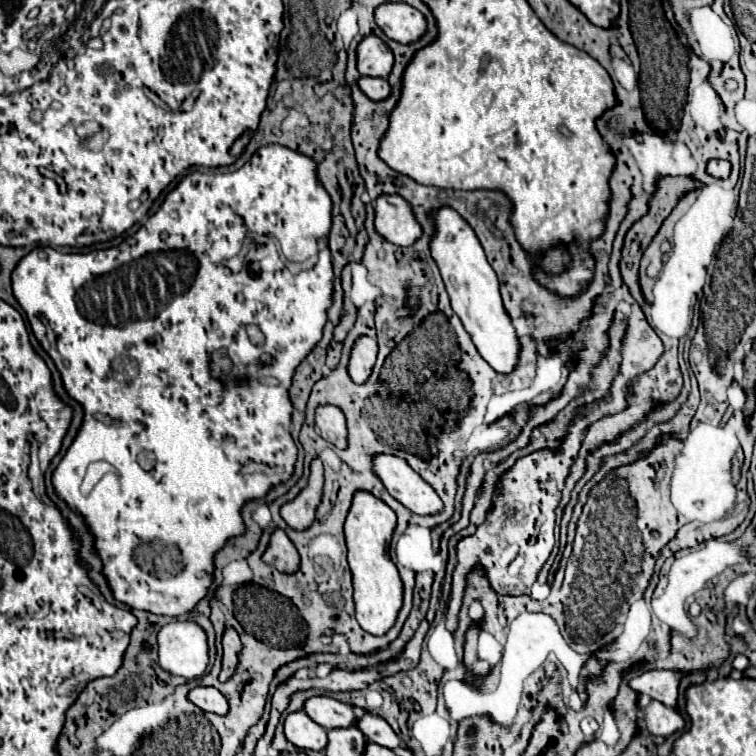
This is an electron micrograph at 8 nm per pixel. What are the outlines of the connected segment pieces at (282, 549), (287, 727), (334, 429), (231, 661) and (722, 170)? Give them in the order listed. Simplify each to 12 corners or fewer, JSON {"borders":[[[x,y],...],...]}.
{"borders":[[[281,528],[261,560],[281,572],[299,568],[299,554]],[[303,710],[285,718],[287,742],[301,750],[323,750],[327,732]],[[337,406],[315,410],[321,436],[345,448],[345,416]],[[225,626],[223,662],[219,680],[233,676],[241,640],[231,626]],[[709,160],[707,172],[715,178],[727,178],[731,164]]]}

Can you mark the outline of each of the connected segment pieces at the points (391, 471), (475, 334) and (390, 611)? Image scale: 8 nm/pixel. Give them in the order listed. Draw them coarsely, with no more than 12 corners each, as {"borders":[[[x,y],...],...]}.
{"borders":[[[391,454],[371,458],[389,494],[415,514],[443,508],[435,490]],[[435,212],[431,258],[451,308],[497,372],[519,340],[473,228]],[[355,492],[347,520],[359,626],[385,634],[403,584],[389,558],[395,512]]]}

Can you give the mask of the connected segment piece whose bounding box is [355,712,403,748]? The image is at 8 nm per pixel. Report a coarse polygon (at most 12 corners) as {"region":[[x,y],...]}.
{"region":[[365,712],[355,726],[367,740],[403,746],[391,726],[377,714]]}

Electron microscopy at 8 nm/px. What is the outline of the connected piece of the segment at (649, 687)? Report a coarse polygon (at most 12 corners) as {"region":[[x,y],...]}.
{"region":[[649,670],[629,680],[637,694],[677,704],[679,672]]}

